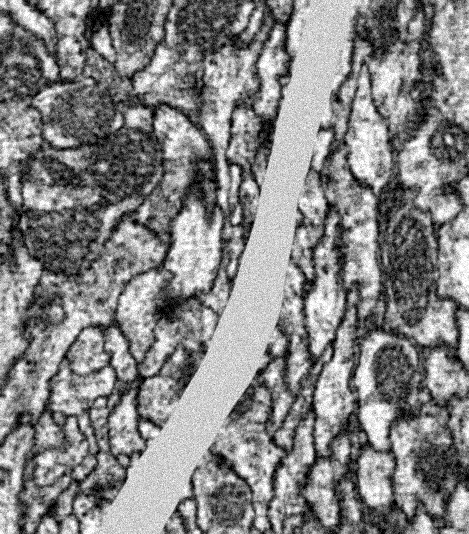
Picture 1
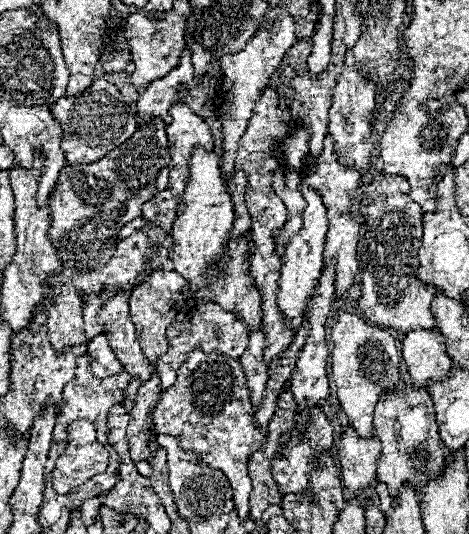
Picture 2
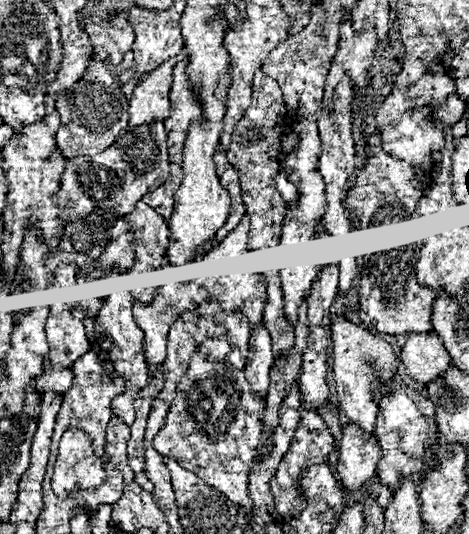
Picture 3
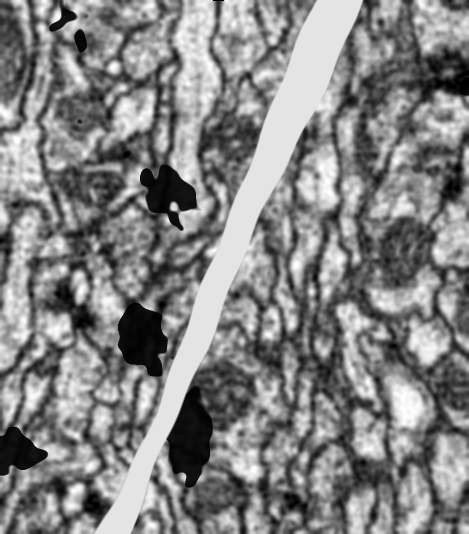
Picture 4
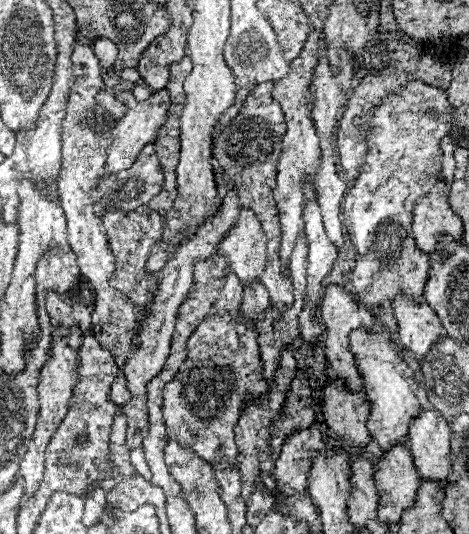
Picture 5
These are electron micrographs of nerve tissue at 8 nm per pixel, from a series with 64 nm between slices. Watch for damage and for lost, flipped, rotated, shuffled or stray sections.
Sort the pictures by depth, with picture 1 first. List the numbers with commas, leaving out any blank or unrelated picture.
1, 2, 3, 4, 5

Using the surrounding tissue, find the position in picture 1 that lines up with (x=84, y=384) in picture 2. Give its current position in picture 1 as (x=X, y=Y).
(x=67, y=378)

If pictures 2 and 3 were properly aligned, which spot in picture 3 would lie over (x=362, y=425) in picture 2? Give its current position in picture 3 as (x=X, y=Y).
(x=364, y=437)

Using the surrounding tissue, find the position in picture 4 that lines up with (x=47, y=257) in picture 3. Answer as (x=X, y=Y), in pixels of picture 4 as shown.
(x=40, y=263)

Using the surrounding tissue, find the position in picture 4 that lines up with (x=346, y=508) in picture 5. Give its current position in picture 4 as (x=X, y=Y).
(x=367, y=516)

